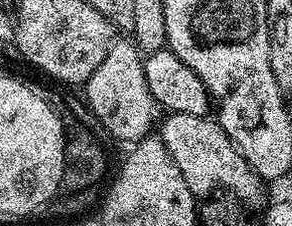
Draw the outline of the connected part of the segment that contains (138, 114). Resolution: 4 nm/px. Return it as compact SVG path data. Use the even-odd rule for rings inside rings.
M113 41L106 52L106 58L98 65L97 71L88 79L88 106L92 114L113 134L127 144L135 144L141 138L149 137L148 130L157 121L158 107L150 96L150 88L144 75L144 58L135 41Z

